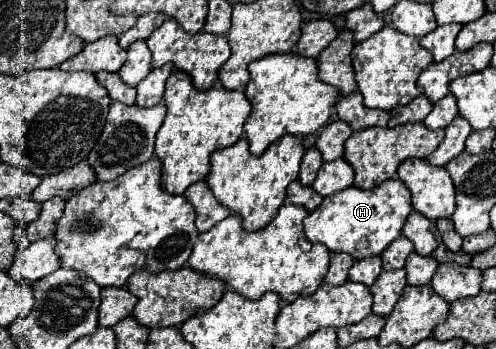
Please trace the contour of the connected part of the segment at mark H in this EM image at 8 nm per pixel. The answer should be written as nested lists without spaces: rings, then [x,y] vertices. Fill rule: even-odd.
[[[387,180],[371,190],[351,186],[327,196],[321,206],[305,218],[305,238],[309,242],[325,244],[329,252],[347,252],[353,258],[379,256],[401,236],[401,228],[411,210],[411,196],[399,180]]]

